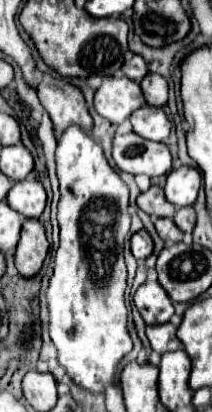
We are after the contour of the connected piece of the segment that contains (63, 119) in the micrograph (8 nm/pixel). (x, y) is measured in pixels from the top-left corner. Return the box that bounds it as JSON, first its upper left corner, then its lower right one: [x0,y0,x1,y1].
[36,74,92,132]

